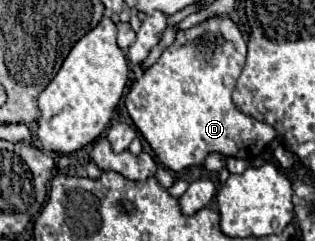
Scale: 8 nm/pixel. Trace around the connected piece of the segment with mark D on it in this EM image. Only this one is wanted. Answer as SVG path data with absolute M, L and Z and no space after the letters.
M210 18L190 30L180 30L176 42L168 46L160 60L152 64L130 88L126 94L126 110L146 138L158 160L174 172L180 172L190 166L202 166L204 158L210 152L220 152L224 156L236 156L242 160L258 158L266 146L276 138L276 130L266 122L260 122L252 116L242 114L232 102L232 90L246 62L246 42L238 26L230 18Z

